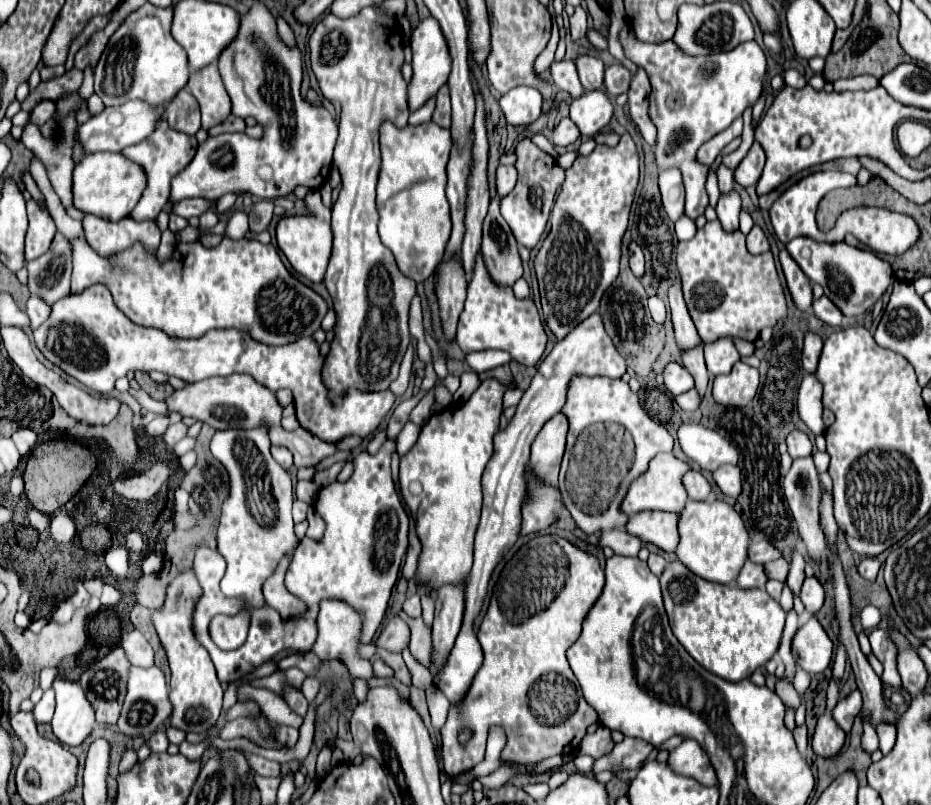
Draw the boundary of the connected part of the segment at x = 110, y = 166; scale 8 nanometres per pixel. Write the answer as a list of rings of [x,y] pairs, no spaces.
[[[92,153],[74,165],[72,199],[82,213],[92,213],[108,221],[120,221],[130,215],[146,187],[146,175],[140,165],[124,159],[120,153]]]

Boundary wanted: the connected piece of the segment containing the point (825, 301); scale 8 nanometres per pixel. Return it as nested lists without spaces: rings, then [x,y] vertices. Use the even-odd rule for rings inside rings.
[[[822,295],[820,299],[814,299],[812,309],[814,309],[814,315],[816,315],[818,319],[822,319],[824,323],[828,323],[828,325],[832,325],[832,327],[836,327],[836,325],[842,323],[842,317],[844,317],[844,315],[836,309],[836,305],[834,305],[826,295]]]

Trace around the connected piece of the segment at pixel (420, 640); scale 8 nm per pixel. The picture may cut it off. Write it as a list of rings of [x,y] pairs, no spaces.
[[[404,611],[398,616],[407,622],[410,631],[410,653],[412,657],[422,663],[426,669],[432,667],[432,635],[428,635],[428,625],[422,621],[422,617],[410,618]]]

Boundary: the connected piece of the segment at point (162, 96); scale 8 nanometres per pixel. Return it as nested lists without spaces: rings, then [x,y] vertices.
[[[146,3],[144,7],[136,9],[110,37],[94,75],[94,91],[106,107],[124,105],[130,99],[162,105],[168,103],[186,85],[190,77],[188,57],[170,35],[170,23],[172,7],[160,9]]]

